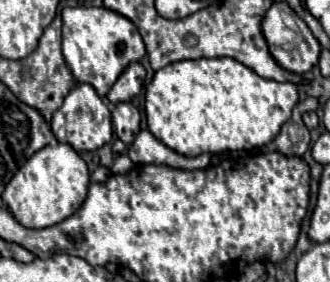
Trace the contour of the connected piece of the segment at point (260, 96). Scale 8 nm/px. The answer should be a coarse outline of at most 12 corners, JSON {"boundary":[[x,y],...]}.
{"boundary":[[233,58],[173,62],[145,90],[183,156],[257,150],[297,86]]}

